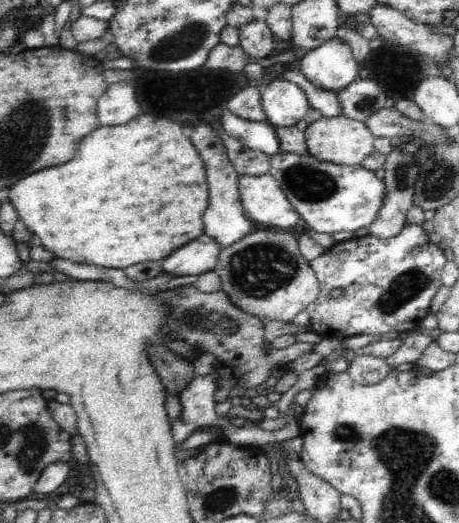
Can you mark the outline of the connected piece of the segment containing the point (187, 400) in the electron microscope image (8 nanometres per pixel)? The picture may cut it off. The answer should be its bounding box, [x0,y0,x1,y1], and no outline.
[171,373,220,443]

